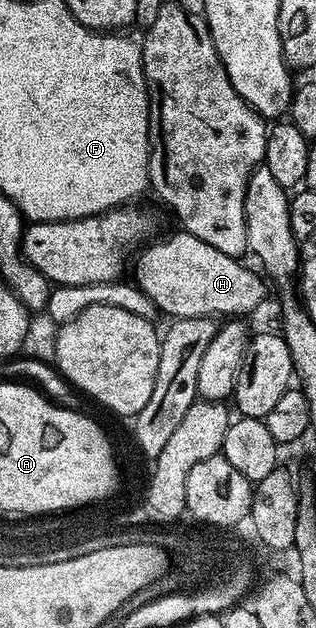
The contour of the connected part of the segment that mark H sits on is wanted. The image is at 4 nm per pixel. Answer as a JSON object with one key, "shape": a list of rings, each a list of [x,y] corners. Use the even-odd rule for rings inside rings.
{"shape":[[[176,230],[165,240],[155,240],[145,243],[135,257],[134,283],[154,302],[157,313],[165,312],[168,318],[177,320],[207,316],[244,318],[263,302],[265,277],[259,271],[251,272],[237,257],[222,254],[210,242],[202,242],[202,238],[194,238],[194,234],[183,230]]]}

